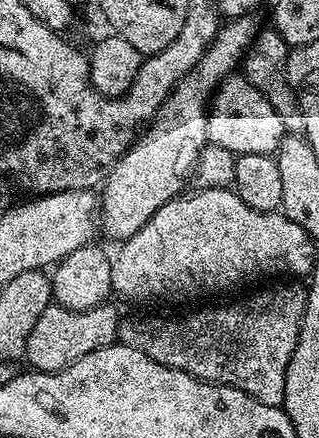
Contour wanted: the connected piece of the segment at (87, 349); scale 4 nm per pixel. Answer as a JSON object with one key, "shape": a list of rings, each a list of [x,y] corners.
{"shape":[[[104,303],[88,309],[66,309],[57,304],[49,304],[37,318],[37,323],[29,332],[25,361],[32,370],[40,373],[56,373],[97,351],[101,347],[112,344],[120,336],[121,320],[119,313]]]}

